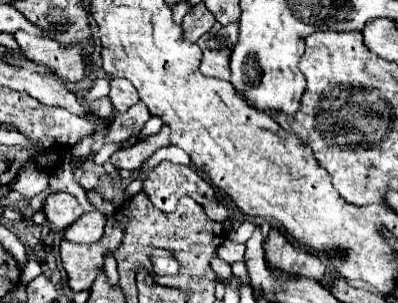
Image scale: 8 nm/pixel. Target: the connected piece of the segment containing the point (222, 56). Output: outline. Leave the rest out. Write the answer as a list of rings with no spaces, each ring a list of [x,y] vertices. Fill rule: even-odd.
[[[237,23],[221,27],[217,33],[205,33],[197,45],[203,51],[199,71],[207,77],[229,79],[229,55],[237,41]]]

